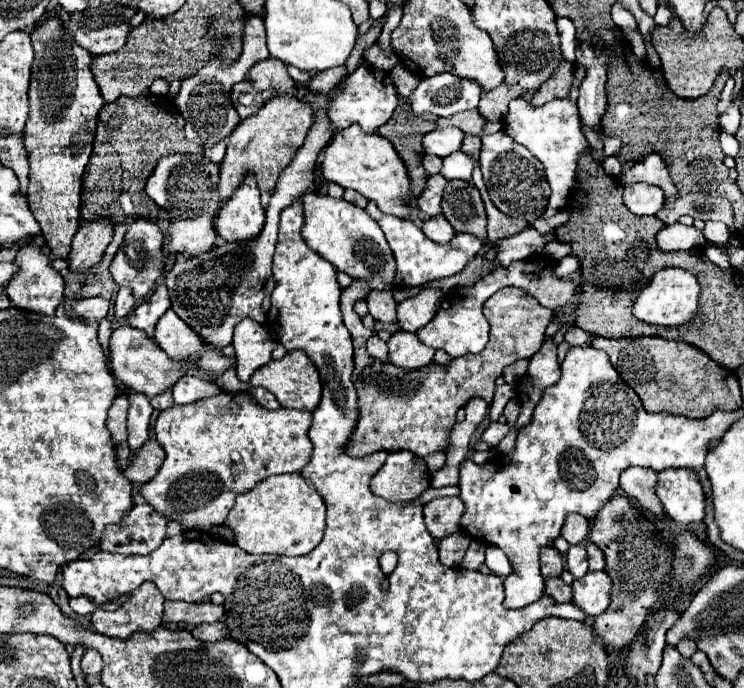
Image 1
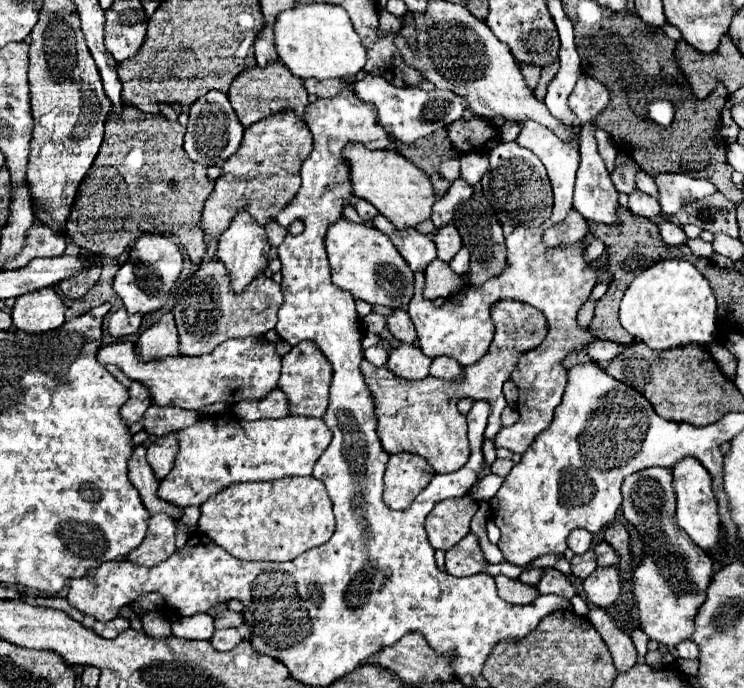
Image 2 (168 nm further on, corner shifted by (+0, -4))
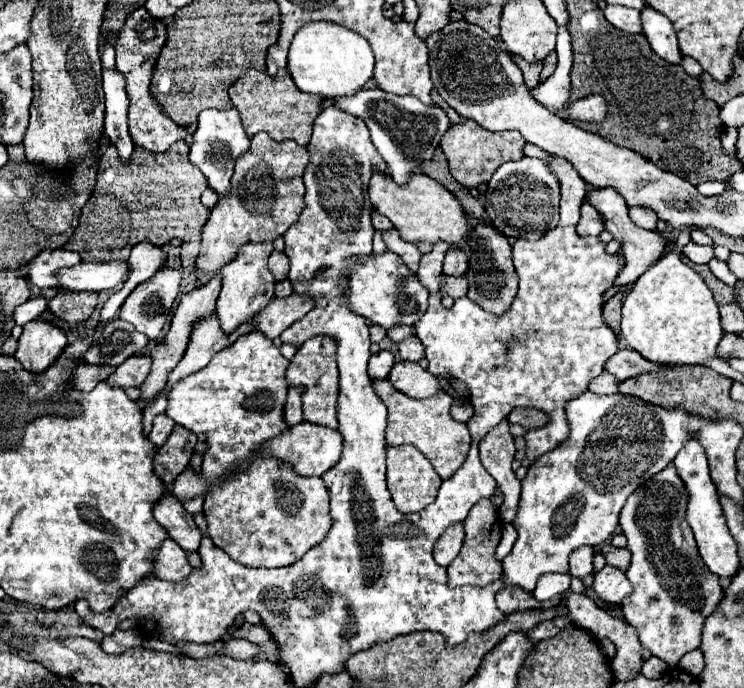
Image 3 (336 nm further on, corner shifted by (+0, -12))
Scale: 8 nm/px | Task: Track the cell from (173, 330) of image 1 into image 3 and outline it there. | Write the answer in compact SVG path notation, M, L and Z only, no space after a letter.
M140 354L140 356L130 356L124 360L124 364L120 364L116 368L116 372L108 378L108 384L112 386L140 386L152 366L152 358L148 354Z

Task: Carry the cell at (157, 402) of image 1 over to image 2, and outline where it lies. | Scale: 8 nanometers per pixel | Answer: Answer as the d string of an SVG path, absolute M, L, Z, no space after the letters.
M152 404L144 412L144 418L142 418L144 430L150 436L164 436L164 434L176 432L180 428L188 428L196 422L198 422L196 412L176 408L176 406L156 406L156 404Z

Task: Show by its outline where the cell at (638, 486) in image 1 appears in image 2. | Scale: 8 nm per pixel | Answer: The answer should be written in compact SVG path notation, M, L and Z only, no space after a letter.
M646 468L636 474L630 474L622 484L622 514L624 518L638 530L638 534L644 540L644 556L632 570L632 594L636 604L636 614L640 628L650 636L650 640L656 640L658 644L664 644L668 650L676 650L676 644L688 640L694 632L694 616L698 614L698 608L706 600L708 584L712 582L712 560L710 556L692 544L688 540L688 534L676 524L676 494L672 488L672 470L670 468Z

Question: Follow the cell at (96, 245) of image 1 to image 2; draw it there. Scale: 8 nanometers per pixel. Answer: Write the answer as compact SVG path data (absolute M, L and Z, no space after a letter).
M92 258L92 260L96 260L96 262L94 262L94 266L92 266L88 272L80 272L78 276L72 276L72 278L62 280L62 282L58 284L60 294L64 294L64 296L70 298L70 300L78 300L78 298L82 298L90 288L96 286L96 282L98 282L98 278L100 278L100 260L98 260L98 258Z

